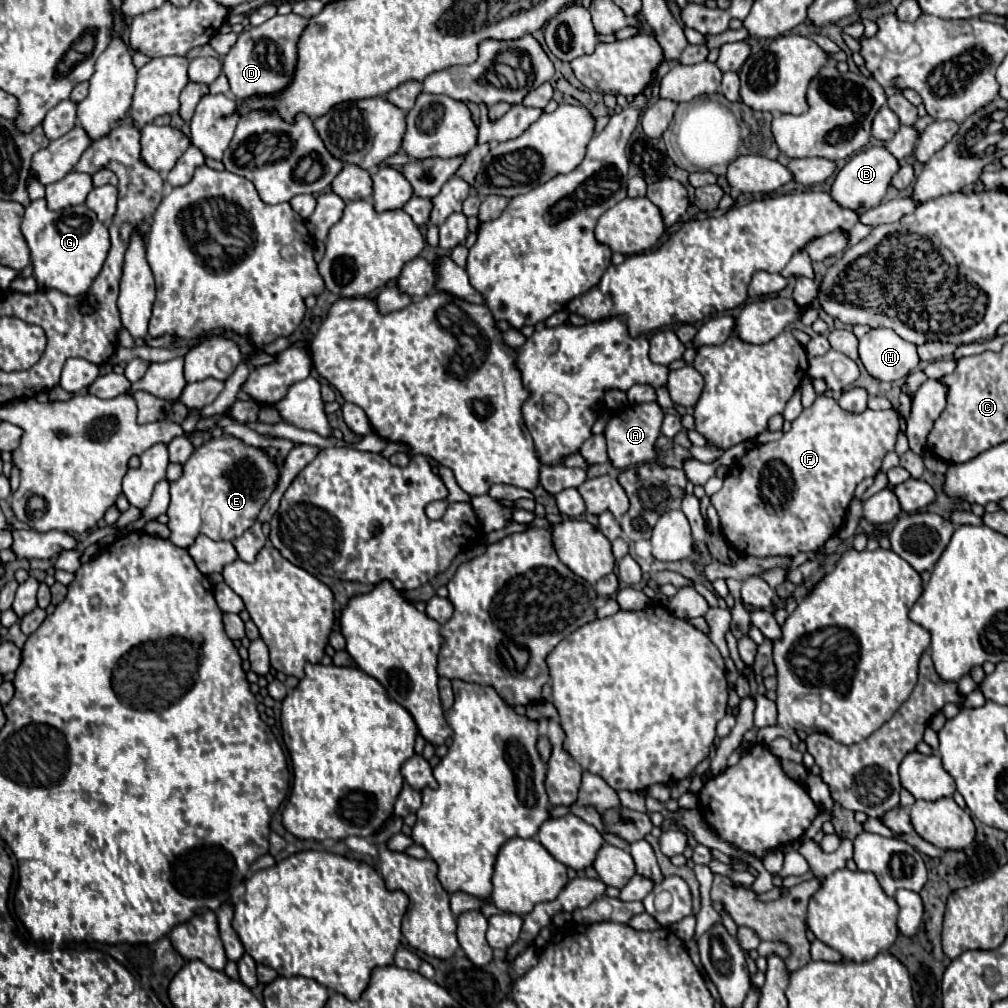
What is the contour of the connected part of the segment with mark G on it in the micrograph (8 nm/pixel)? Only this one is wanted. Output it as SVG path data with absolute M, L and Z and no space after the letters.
M36 199L26 207L22 219L22 235L30 247L34 279L40 289L58 289L66 295L84 295L108 257L108 227L86 205L50 211L46 199Z

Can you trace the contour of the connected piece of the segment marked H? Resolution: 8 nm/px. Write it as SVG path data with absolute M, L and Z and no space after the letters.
M870 329L858 345L866 371L878 381L898 381L912 373L920 359L916 345L892 329Z

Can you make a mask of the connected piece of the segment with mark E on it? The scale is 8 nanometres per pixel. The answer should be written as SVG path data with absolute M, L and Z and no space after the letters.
M234 435L224 437L212 437L204 441L192 457L182 465L182 477L176 481L170 481L170 507L166 511L168 515L168 529L172 531L170 541L178 547L188 547L196 539L198 533L208 535L214 541L232 541L240 537L246 529L250 529L260 513L260 509L268 503L270 495L278 487L280 473L284 465L278 465L274 457L270 457L264 449L246 445L242 439Z

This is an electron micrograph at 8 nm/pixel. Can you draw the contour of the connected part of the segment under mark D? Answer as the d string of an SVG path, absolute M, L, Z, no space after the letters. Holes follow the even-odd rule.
M296 13L276 15L266 23L240 33L236 45L222 63L222 69L230 81L230 91L236 99L270 99L290 87L298 63L298 39L308 27L308 21L308 17ZM268 55L276 55L276 59L268 59Z

